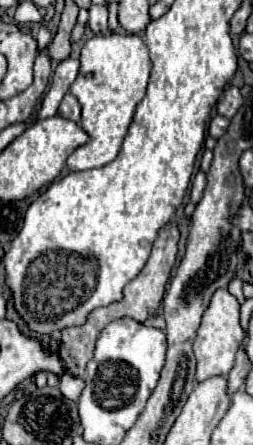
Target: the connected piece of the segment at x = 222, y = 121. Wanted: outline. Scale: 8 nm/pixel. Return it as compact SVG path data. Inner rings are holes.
M216 115L212 121L210 121L210 127L208 127L208 135L212 137L212 139L220 139L226 131L228 131L228 125L230 125L230 121L226 119L226 117L220 117L220 115Z

